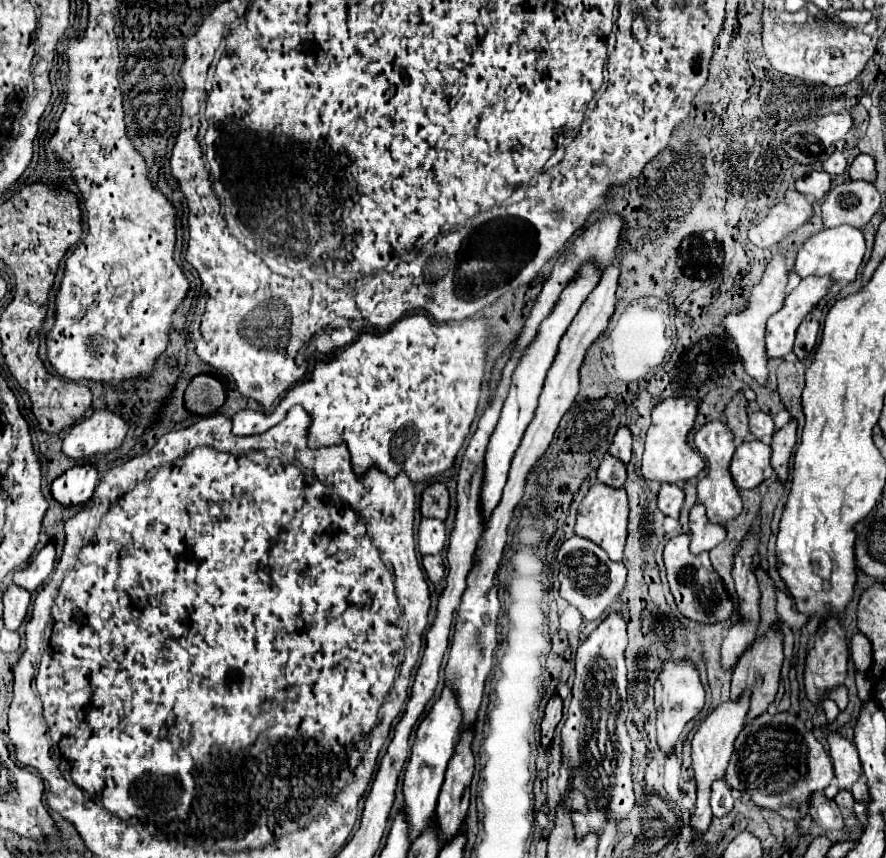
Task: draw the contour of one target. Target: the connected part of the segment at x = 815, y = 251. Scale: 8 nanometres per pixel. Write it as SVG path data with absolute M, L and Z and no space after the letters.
M837 226L837 228L825 228L817 234L813 234L797 252L795 260L795 272L801 278L807 276L831 276L837 282L853 282L857 276L857 270L863 262L865 254L865 238L861 230L853 226Z

